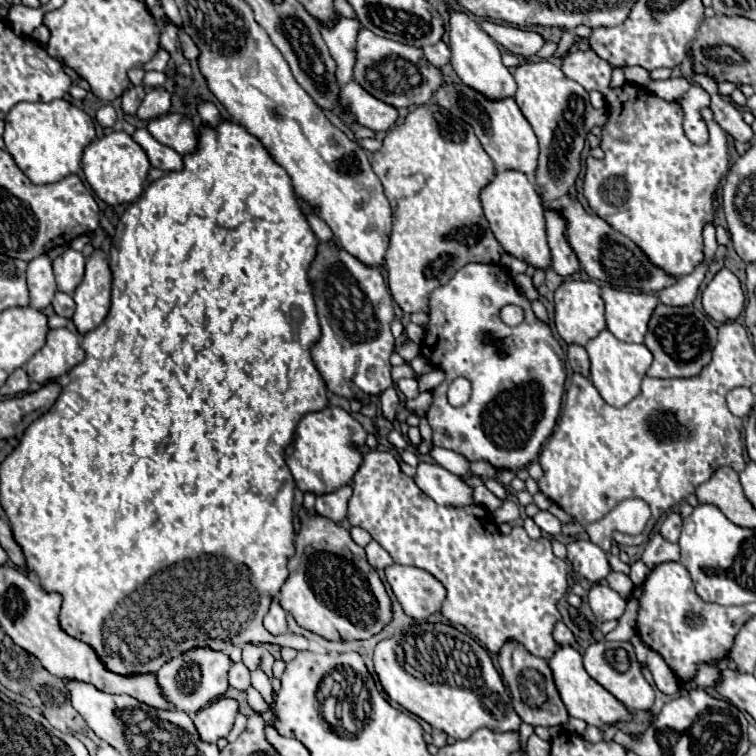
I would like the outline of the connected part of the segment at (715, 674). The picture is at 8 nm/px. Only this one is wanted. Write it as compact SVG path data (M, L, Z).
M700 665L698 669L698 675L696 675L696 685L702 687L702 689L712 689L716 687L720 681L722 681L722 673L718 667L712 667L712 665Z

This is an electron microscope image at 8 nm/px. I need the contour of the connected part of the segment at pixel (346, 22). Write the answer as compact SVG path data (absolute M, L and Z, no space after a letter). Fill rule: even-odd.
M338 17L338 23L332 29L320 27L320 33L334 57L334 61L338 63L336 69L336 77L340 81L340 85L352 81L352 69L356 63L356 55L354 55L354 45L356 45L356 33L358 33L358 21L354 19L346 19L346 17Z

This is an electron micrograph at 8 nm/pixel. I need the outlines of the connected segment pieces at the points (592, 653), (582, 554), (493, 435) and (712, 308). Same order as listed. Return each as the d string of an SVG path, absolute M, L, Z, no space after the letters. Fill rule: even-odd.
M592 641L584 651L584 667L592 679L596 679L604 689L608 689L630 711L652 707L654 689L646 683L630 641Z
M576 539L568 543L568 561L572 563L574 571L586 577L590 583L600 583L612 571L608 565L606 553L586 539Z
M472 263L460 269L452 281L432 291L430 297L430 323L426 329L426 339L422 353L446 373L440 387L432 389L432 405L426 413L428 423L434 431L434 445L456 451L468 461L488 461L496 469L522 469L540 455L540 447L552 433L564 395L566 373L564 363L558 357L559 342L553 337L550 327L536 319L530 309L530 301L518 293L512 277L500 265L480 265ZM508 303L520 305L526 313L524 323L518 327L508 327L500 319L500 309ZM456 377L466 377L472 383L470 401L462 407L452 407L446 399L448 385Z
M720 269L702 291L702 307L718 323L734 321L742 313L744 301L742 285L728 269Z

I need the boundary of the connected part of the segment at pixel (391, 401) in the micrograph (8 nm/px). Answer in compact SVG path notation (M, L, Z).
M388 387L382 395L380 395L380 401L382 401L382 411L384 411L384 417L388 417L390 421L394 421L394 413L396 413L396 407L400 403L398 399L398 393L396 393L396 387Z

